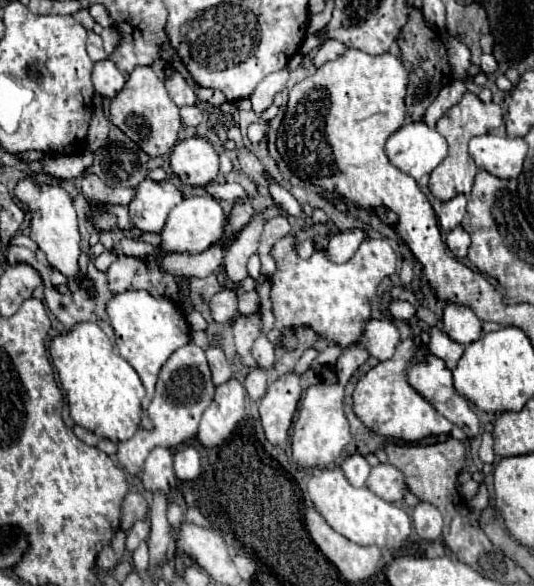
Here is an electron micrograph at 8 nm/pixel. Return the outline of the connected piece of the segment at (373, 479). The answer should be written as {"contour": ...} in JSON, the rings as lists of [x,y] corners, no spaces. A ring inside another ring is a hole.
{"contour":[[[377,464],[367,478],[367,488],[371,488],[371,492],[375,492],[379,498],[395,504],[403,500],[403,494],[407,490],[403,474],[391,464]]]}

